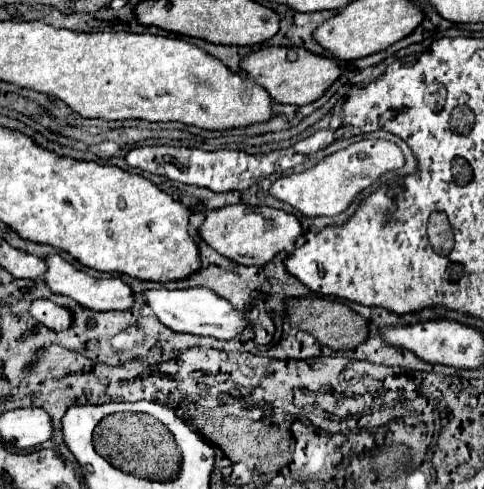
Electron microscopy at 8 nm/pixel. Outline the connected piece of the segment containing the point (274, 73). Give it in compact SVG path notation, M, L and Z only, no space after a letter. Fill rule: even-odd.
M261 47L241 57L239 69L249 75L257 85L263 85L263 89L271 95L275 103L291 105L307 105L319 99L325 89L341 75L337 61L313 55L301 47Z

